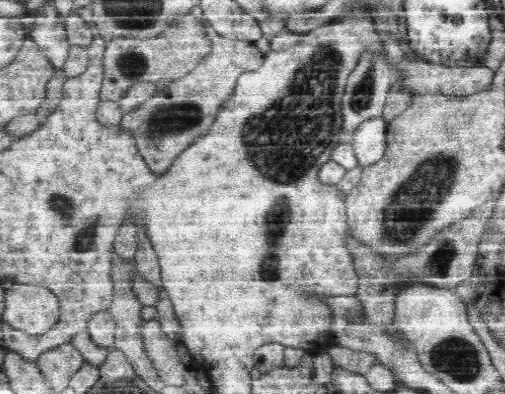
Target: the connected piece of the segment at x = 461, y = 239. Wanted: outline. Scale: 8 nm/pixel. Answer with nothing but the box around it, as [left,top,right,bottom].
[352,217,484,326]

